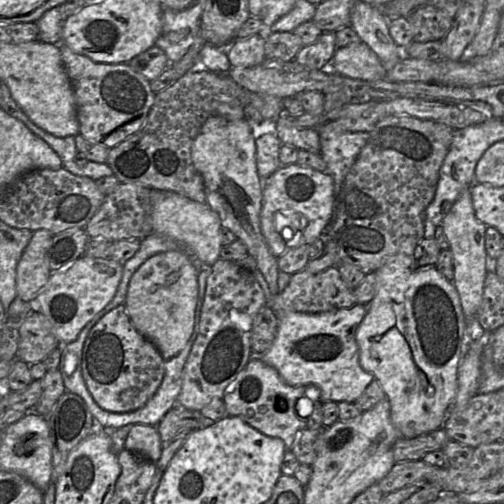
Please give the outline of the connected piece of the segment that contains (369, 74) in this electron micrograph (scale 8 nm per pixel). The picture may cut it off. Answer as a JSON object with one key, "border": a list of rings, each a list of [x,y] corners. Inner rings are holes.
{"border":[[[364,42],[351,43],[337,48],[329,61],[333,71],[354,79],[366,81],[384,80],[387,69],[377,54]]]}

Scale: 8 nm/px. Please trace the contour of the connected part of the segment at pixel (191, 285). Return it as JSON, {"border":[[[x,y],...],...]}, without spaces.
{"border":[[[170,250],[150,257],[132,275],[125,300],[134,327],[150,340],[164,360],[176,356],[190,339],[198,301],[198,270],[181,251]]]}

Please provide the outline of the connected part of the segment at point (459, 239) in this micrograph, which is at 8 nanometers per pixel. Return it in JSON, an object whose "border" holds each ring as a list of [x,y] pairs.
{"border":[[[465,188],[454,202],[449,212],[443,217],[440,224],[449,242],[449,249],[453,254],[455,286],[463,314],[466,319],[476,316],[477,309],[482,300],[486,273],[491,267],[485,250],[485,231],[487,226],[479,221],[474,212],[470,188]]]}

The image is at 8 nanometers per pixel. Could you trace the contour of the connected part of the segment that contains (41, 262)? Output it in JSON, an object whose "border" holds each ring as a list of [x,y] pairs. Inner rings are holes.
{"border":[[[38,229],[25,247],[16,268],[16,294],[25,302],[34,302],[47,284],[52,272],[46,252],[53,237],[49,231]]]}

